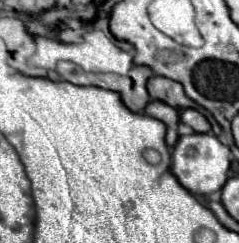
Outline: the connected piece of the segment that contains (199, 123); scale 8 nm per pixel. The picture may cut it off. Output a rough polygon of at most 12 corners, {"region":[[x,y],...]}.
{"region":[[193,108],[181,110],[181,122],[195,132],[211,132],[207,118]]}

